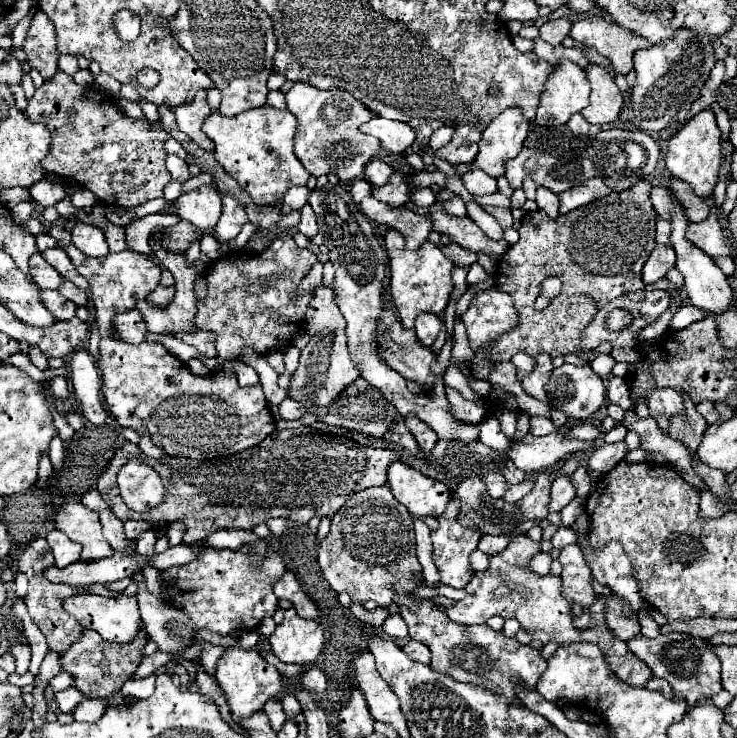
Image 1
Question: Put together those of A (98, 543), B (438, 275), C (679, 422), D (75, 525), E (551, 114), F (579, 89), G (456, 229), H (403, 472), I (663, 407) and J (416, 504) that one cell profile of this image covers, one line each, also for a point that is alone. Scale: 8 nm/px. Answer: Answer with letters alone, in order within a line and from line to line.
A D
B
C
E F
G
H J
I

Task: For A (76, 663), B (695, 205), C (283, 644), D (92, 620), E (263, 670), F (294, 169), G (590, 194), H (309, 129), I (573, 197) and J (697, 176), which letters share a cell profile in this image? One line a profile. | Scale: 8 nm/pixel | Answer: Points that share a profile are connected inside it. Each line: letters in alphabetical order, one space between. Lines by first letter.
A
B
C
D
E
F
G I
H
J

